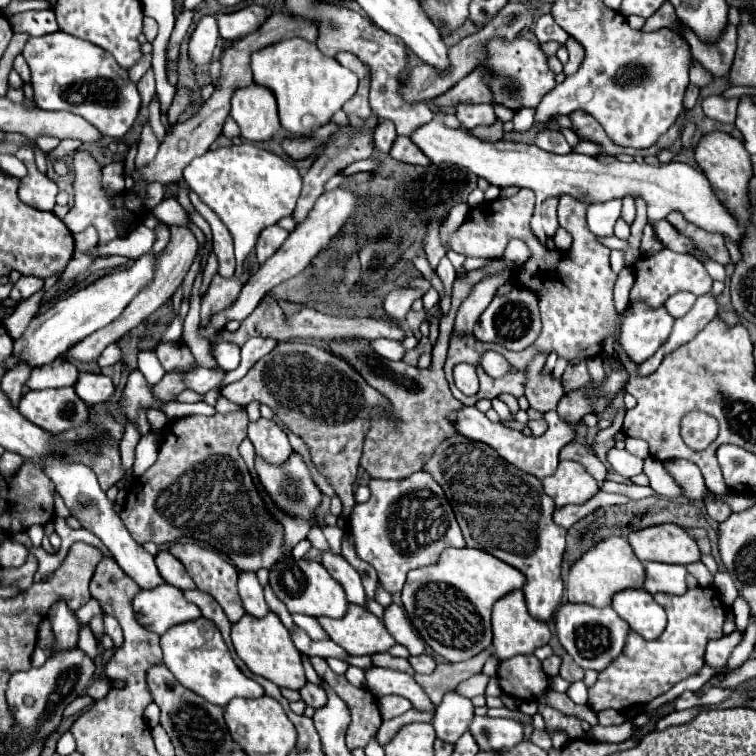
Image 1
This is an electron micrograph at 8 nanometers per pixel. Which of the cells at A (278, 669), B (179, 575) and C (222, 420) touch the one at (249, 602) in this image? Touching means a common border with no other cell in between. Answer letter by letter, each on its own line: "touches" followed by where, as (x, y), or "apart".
A: touches (255, 616)
B: apart
C: touches (247, 570)

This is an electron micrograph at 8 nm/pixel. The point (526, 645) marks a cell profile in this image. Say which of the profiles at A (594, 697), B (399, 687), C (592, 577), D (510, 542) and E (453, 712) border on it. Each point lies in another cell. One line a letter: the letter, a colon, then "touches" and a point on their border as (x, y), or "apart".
A: apart
B: apart
C: apart
D: touches (528, 611)
E: apart

